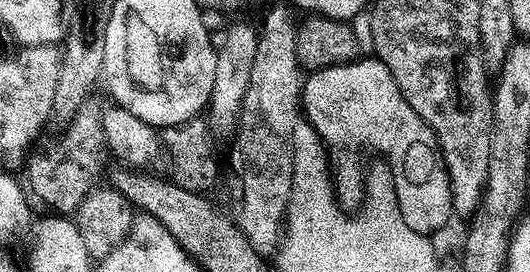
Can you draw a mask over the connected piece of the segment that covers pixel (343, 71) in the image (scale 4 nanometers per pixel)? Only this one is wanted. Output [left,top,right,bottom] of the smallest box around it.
[301,58,453,236]

